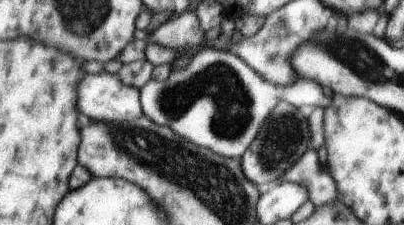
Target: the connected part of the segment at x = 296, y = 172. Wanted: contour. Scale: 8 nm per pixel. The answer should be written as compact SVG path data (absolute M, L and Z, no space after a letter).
M308 147L303 155L293 164L290 169L283 173L279 182L286 181L305 185L309 193L309 201L313 205L325 205L337 200L335 183L328 173L319 169L319 162L312 147Z

